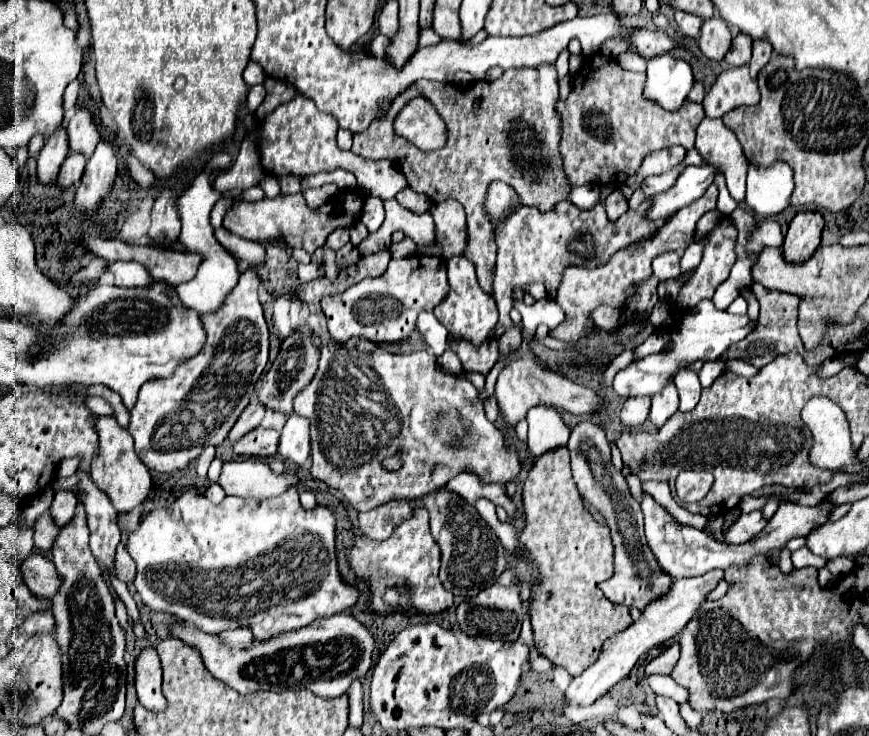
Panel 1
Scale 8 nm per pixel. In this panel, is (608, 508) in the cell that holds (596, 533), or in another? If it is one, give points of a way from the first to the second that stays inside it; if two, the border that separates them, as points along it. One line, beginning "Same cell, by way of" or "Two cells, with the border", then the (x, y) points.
Two cells, with the border (604, 522), (609, 527), (610, 537), (614, 546), (614, 574), (609, 580), (604, 581), (600, 587), (603, 594), (609, 600), (628, 607)

